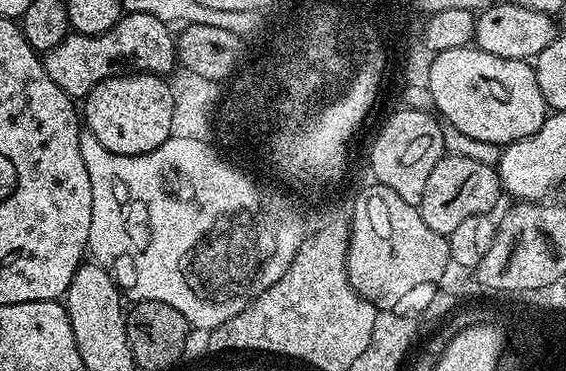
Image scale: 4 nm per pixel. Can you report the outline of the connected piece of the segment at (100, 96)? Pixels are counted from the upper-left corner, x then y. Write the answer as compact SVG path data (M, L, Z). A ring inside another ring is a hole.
M125 72L99 82L82 102L83 125L110 152L145 154L171 138L174 100L169 83L158 74Z

